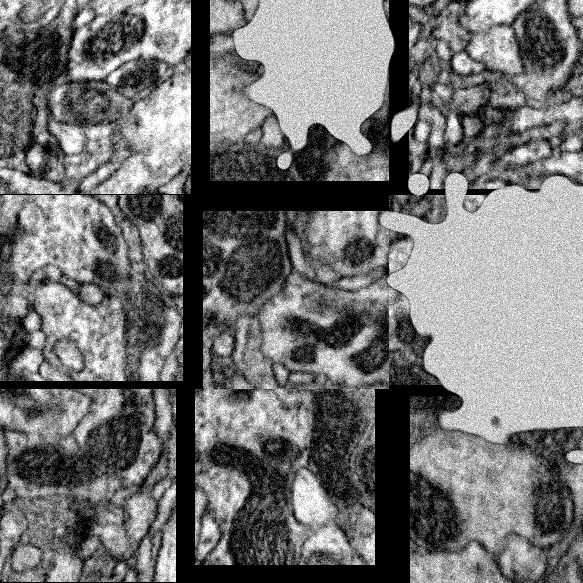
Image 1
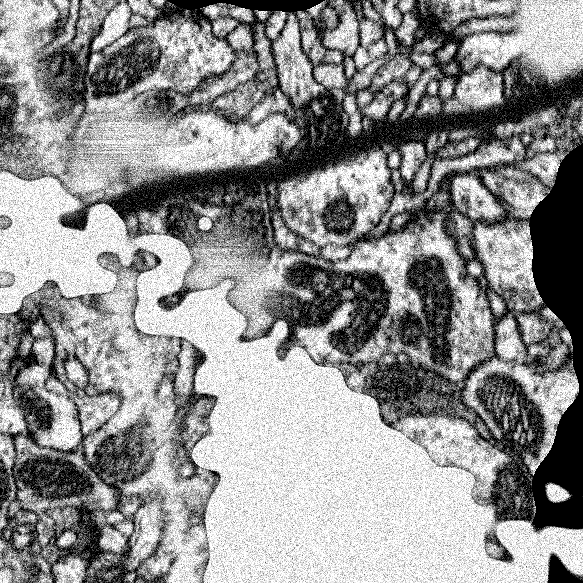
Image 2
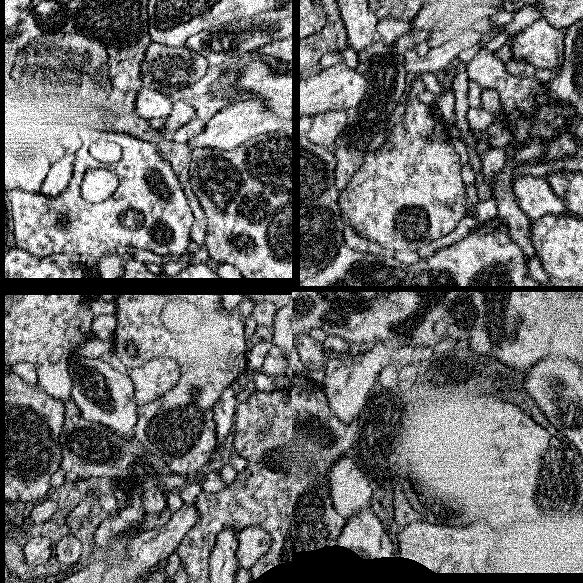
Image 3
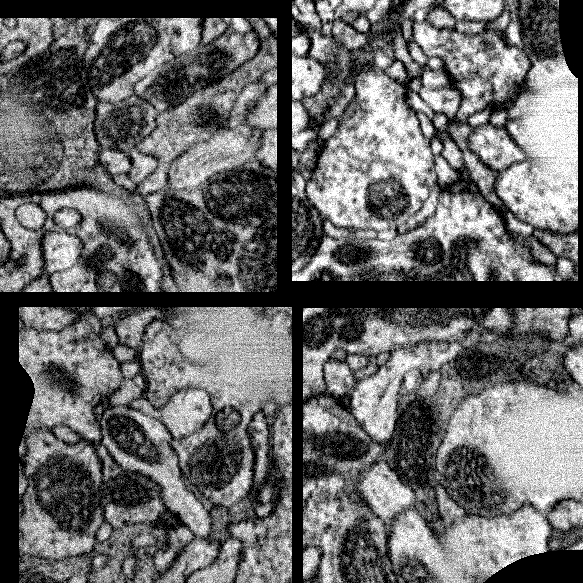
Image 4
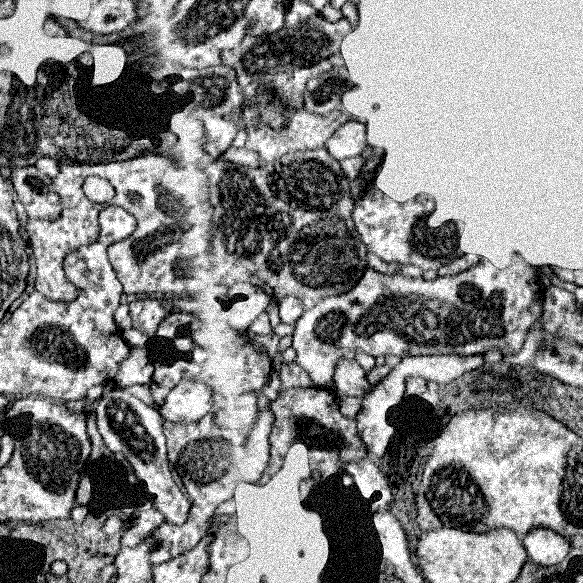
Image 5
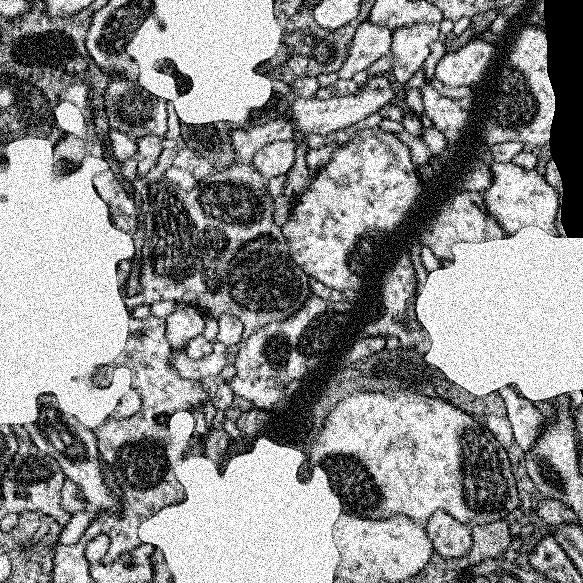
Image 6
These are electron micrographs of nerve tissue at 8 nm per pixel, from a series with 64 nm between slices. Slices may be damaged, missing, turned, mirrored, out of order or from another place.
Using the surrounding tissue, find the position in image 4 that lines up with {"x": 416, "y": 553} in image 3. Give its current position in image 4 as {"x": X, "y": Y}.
{"x": 475, "y": 551}

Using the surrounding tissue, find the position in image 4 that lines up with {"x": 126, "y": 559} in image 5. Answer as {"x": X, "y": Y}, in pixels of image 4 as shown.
{"x": 153, "y": 576}

